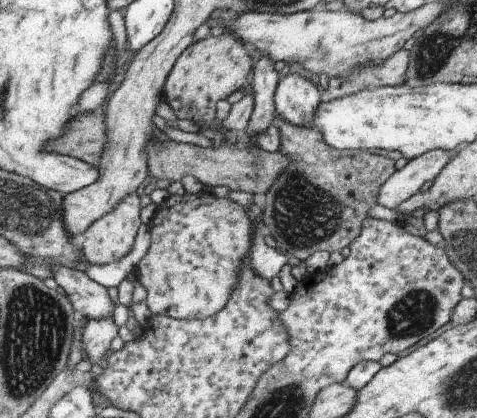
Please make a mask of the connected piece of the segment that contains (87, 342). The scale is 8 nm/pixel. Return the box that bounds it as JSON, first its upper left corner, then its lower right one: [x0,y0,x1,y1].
[82,316,118,372]

